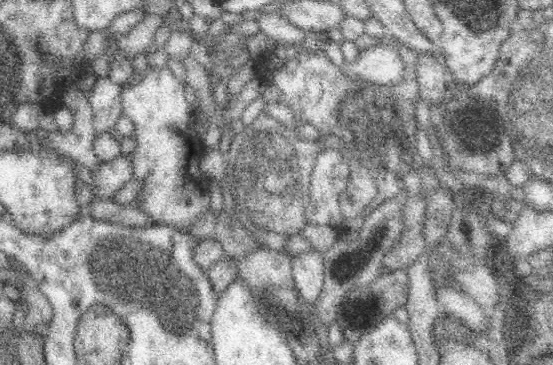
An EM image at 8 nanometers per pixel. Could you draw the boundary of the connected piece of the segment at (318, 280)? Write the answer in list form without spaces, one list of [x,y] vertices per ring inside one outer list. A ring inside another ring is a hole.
[[[303,251],[291,258],[294,291],[292,295],[302,300],[309,308],[319,295],[324,285],[324,263],[316,251]]]

